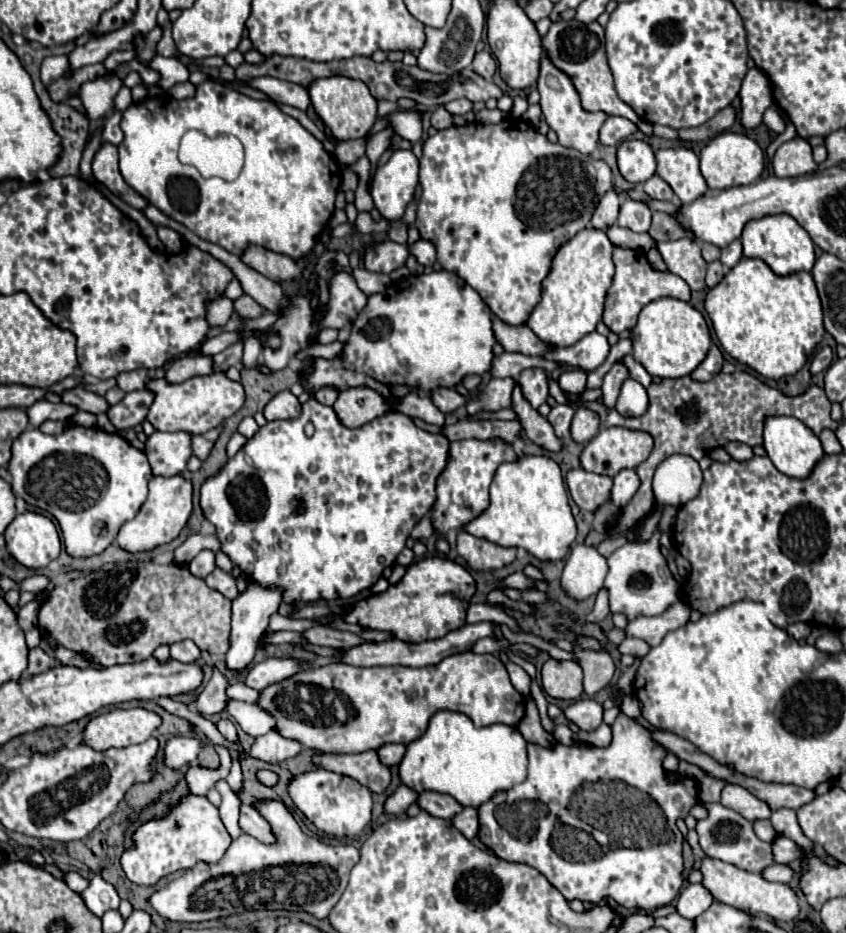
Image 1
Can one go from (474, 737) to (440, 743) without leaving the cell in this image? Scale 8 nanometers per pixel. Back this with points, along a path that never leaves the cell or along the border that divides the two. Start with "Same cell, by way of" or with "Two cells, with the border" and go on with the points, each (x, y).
Same cell, by way of (460, 752)

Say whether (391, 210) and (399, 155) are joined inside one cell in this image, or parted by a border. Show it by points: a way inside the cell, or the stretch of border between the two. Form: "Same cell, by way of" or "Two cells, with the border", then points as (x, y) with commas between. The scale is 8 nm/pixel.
Same cell, by way of (393, 183)

